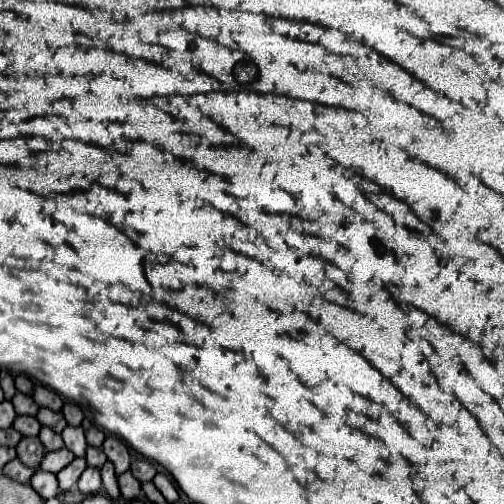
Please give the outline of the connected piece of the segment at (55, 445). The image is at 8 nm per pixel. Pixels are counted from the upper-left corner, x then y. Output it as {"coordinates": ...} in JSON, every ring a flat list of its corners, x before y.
{"coordinates":[[42,428,40,430,40,442,44,444,44,448,48,450,48,452,52,452,52,450,60,450,60,448,64,448,64,442,62,442,62,438,60,438,60,434,56,434,56,432,52,432,50,428]]}

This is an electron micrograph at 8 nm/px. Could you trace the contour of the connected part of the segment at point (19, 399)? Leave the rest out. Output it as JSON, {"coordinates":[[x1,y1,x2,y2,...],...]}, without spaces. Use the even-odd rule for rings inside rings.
{"coordinates":[[20,392,12,398,12,404,14,404,18,416,22,416,22,414,26,414,26,416,36,416,36,412,38,412,36,402,34,402,30,396,20,394]]}

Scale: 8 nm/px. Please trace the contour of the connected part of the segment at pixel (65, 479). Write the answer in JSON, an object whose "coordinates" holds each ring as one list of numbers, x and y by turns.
{"coordinates":[[74,458,72,464,68,464,68,468,64,468,62,472,56,474,56,478,58,478,58,488,60,488,62,492,72,490,72,486,78,482,80,474,84,472,84,468,86,468,86,460,84,460,84,458]]}

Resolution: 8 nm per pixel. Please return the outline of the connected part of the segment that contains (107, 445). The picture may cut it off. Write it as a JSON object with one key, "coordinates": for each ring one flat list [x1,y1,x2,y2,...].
{"coordinates":[[108,436,108,438,104,440,102,450,104,450,104,454,108,456,108,460,116,466,116,474,118,474,118,476,130,468,130,454,128,454,126,444,124,444,120,438]]}

